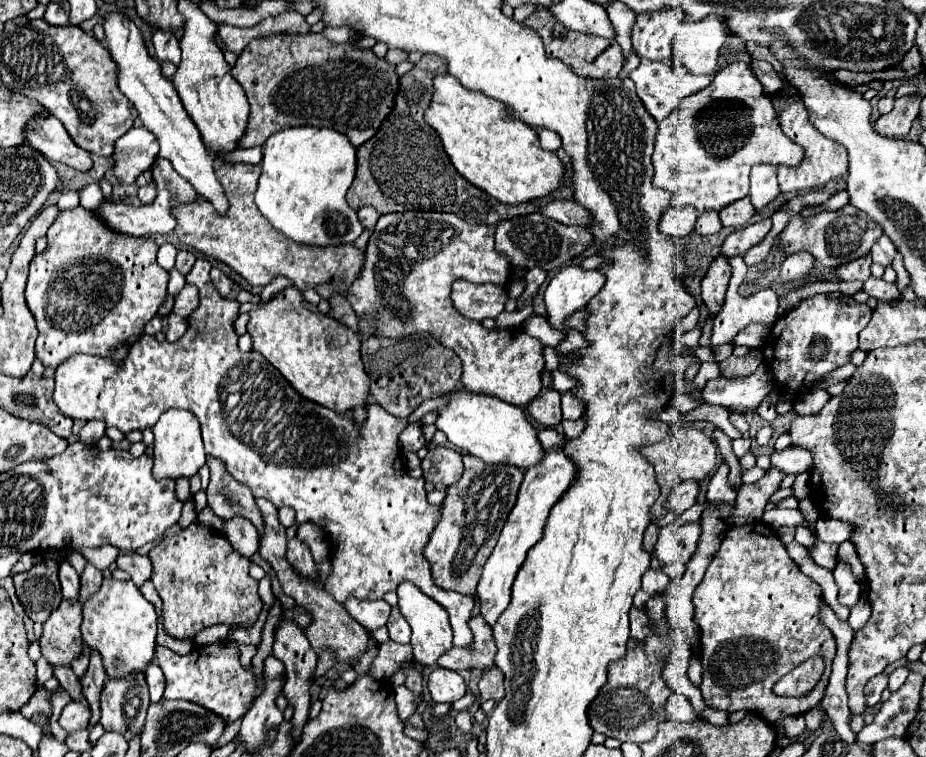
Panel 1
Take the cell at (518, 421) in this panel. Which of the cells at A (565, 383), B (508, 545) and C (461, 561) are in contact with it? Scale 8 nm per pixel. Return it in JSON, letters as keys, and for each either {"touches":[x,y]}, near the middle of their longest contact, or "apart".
{"A":"apart","B":{"touches":[535,463]},"C":{"touches":[493,463]}}

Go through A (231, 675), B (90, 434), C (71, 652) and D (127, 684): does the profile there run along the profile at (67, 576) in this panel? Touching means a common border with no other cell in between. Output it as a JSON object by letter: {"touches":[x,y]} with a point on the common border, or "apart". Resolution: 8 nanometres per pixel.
{"A":"apart","B":"apart","C":{"touches":[69,599]},"D":"apart"}

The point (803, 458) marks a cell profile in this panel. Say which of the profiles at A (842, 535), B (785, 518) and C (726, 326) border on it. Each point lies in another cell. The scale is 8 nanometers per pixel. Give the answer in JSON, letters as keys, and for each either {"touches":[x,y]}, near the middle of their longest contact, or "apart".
{"A":"apart","B":"apart","C":"apart"}

